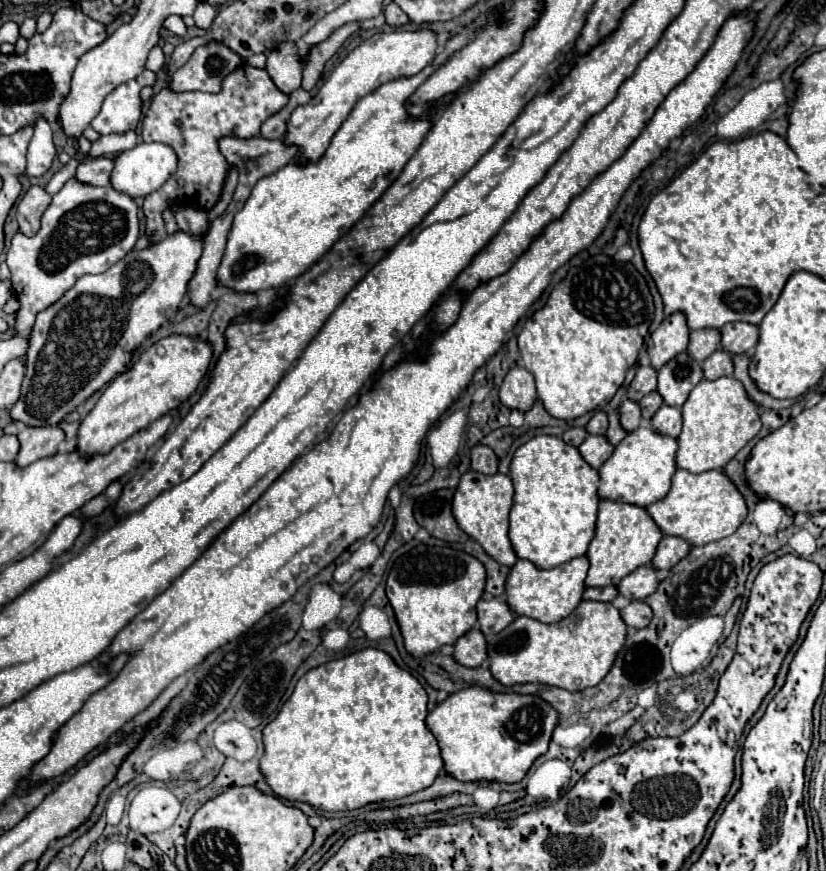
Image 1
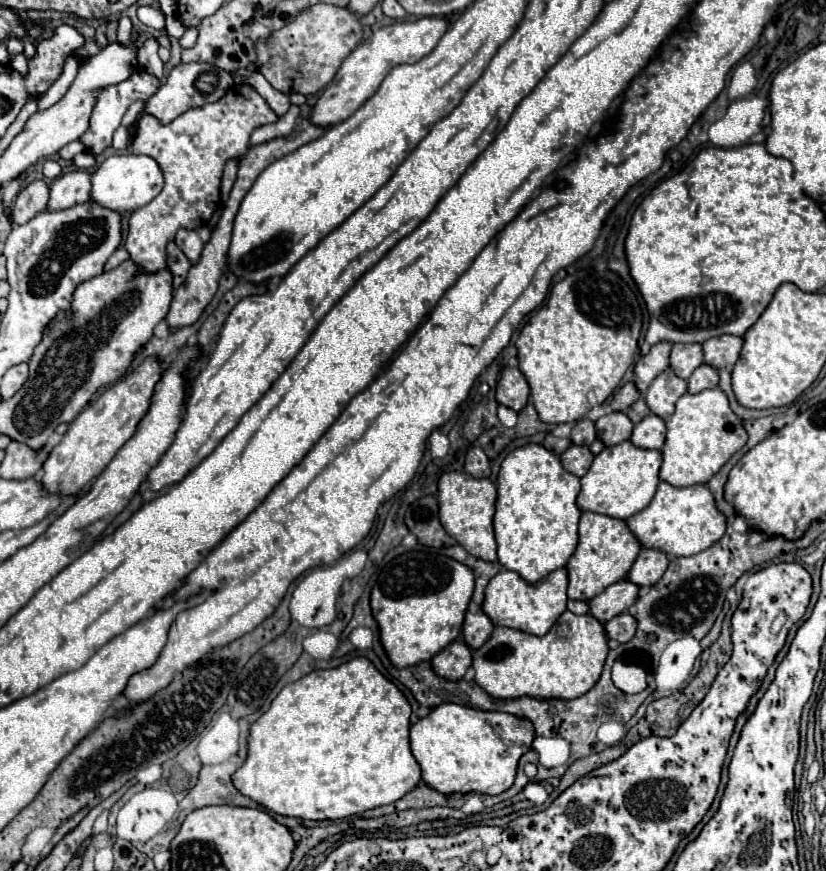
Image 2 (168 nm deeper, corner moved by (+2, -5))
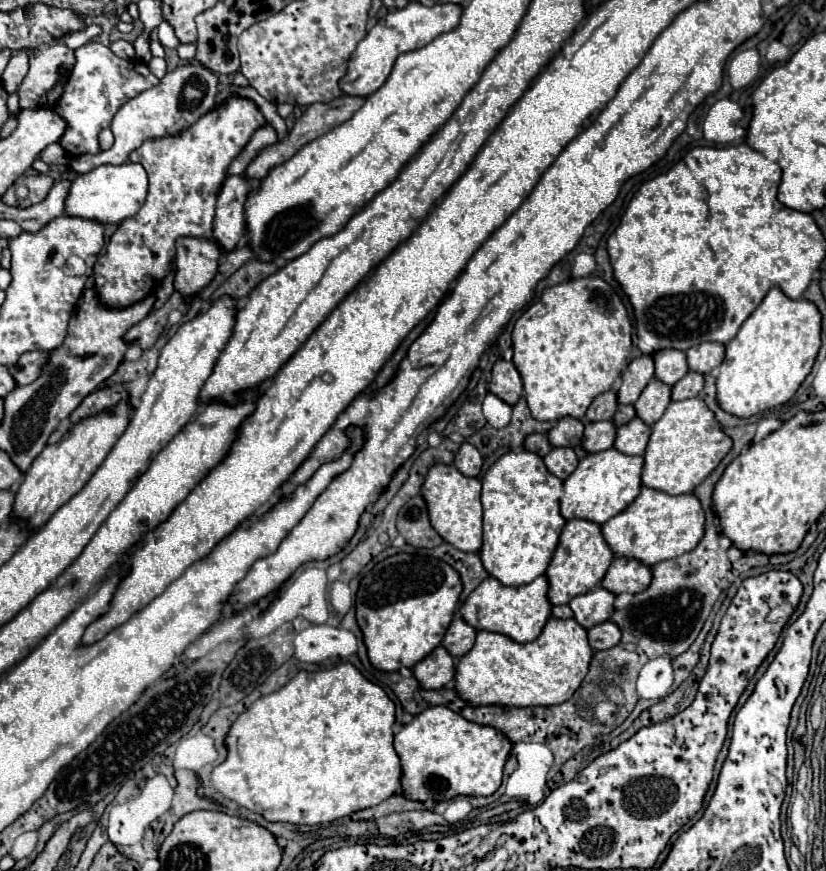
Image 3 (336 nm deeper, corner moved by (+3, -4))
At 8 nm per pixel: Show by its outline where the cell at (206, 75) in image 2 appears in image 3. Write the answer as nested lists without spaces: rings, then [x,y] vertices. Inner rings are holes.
[[[185,64],[177,66],[175,70],[167,72],[165,78],[141,92],[139,96],[131,98],[113,118],[111,130],[115,134],[115,144],[99,154],[83,154],[71,160],[71,168],[77,174],[85,174],[101,164],[123,164],[129,158],[129,152],[139,148],[147,138],[159,138],[159,136],[175,136],[183,132],[183,128],[197,122],[205,112],[215,108],[215,98],[219,94],[219,78],[215,72],[201,64]]]

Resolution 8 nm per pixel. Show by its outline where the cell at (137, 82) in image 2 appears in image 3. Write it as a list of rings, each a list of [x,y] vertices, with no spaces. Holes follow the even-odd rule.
[[[91,40],[89,44],[77,48],[75,52],[75,68],[65,84],[65,92],[55,104],[55,110],[67,120],[65,136],[59,140],[61,146],[71,156],[81,154],[97,154],[99,148],[99,132],[109,128],[117,110],[137,94],[147,88],[159,84],[159,78],[151,74],[147,64],[131,62],[115,56],[107,46]]]

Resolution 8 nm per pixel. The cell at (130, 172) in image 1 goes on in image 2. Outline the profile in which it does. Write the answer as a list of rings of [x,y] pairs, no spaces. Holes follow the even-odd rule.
[[[114,155],[108,157],[94,173],[92,173],[92,189],[90,199],[98,203],[100,207],[118,211],[118,213],[132,213],[146,203],[150,203],[162,189],[164,177],[160,173],[160,167],[152,157],[146,155]]]

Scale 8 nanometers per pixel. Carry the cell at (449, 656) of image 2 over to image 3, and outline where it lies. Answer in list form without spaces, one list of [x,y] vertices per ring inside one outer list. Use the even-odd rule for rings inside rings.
[[[439,646],[413,668],[413,674],[417,676],[423,688],[437,690],[443,688],[449,680],[453,680],[455,660],[443,646]]]

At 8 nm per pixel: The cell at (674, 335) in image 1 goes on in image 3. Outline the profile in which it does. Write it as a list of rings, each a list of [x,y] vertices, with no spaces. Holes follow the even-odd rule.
[[[651,356],[635,358],[627,366],[623,376],[621,376],[623,382],[621,382],[621,388],[617,392],[619,402],[621,404],[633,404],[653,376],[655,376],[655,362],[653,362],[653,358]]]

